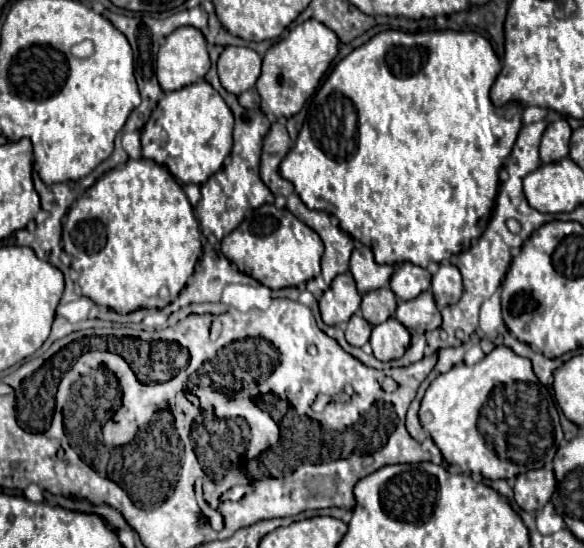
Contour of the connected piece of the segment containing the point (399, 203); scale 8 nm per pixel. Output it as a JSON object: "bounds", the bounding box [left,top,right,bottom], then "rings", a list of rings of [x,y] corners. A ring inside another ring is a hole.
{"bounds":[279,30,521,266],"rings":[[[399,30],[381,32],[361,48],[353,50],[347,58],[343,58],[325,80],[327,84],[323,84],[321,90],[317,90],[317,94],[311,98],[311,102],[307,104],[307,120],[299,132],[295,146],[281,162],[279,172],[285,180],[289,180],[295,186],[299,198],[305,202],[307,208],[333,214],[335,218],[339,218],[339,226],[349,236],[371,246],[377,264],[413,262],[417,266],[427,266],[431,260],[441,264],[443,260],[449,260],[453,254],[467,250],[471,242],[481,236],[495,204],[495,192],[499,186],[499,168],[503,166],[503,158],[511,154],[517,128],[521,128],[519,104],[507,104],[503,108],[495,108],[495,104],[489,100],[489,90],[499,74],[499,68],[501,62],[495,56],[489,40],[485,40],[477,32],[453,32],[453,30],[417,32],[417,34]]]}

